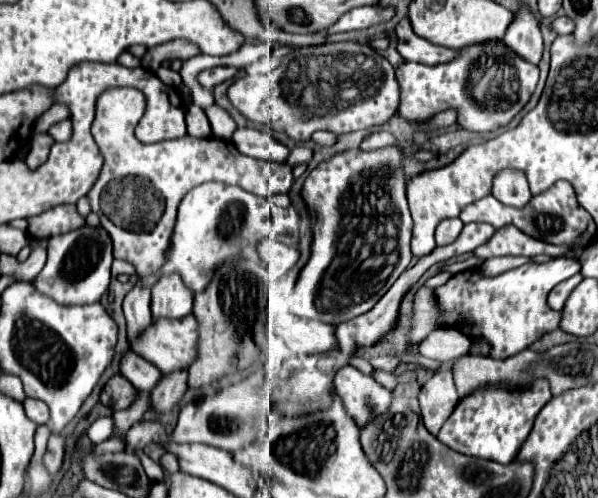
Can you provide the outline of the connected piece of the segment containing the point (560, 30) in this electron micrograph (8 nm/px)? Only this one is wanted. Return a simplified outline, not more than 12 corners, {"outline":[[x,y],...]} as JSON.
{"outline":[[559,16],[551,22],[557,36],[573,32],[575,24],[567,16]]}

